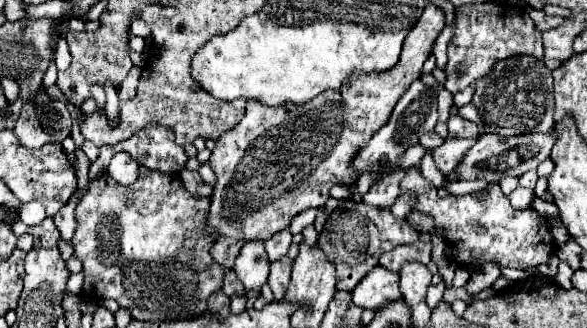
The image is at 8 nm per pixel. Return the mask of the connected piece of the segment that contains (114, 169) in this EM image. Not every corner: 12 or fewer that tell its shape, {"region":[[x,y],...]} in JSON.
{"region":[[126,152],[110,160],[108,172],[130,186],[138,178],[138,162]]}

